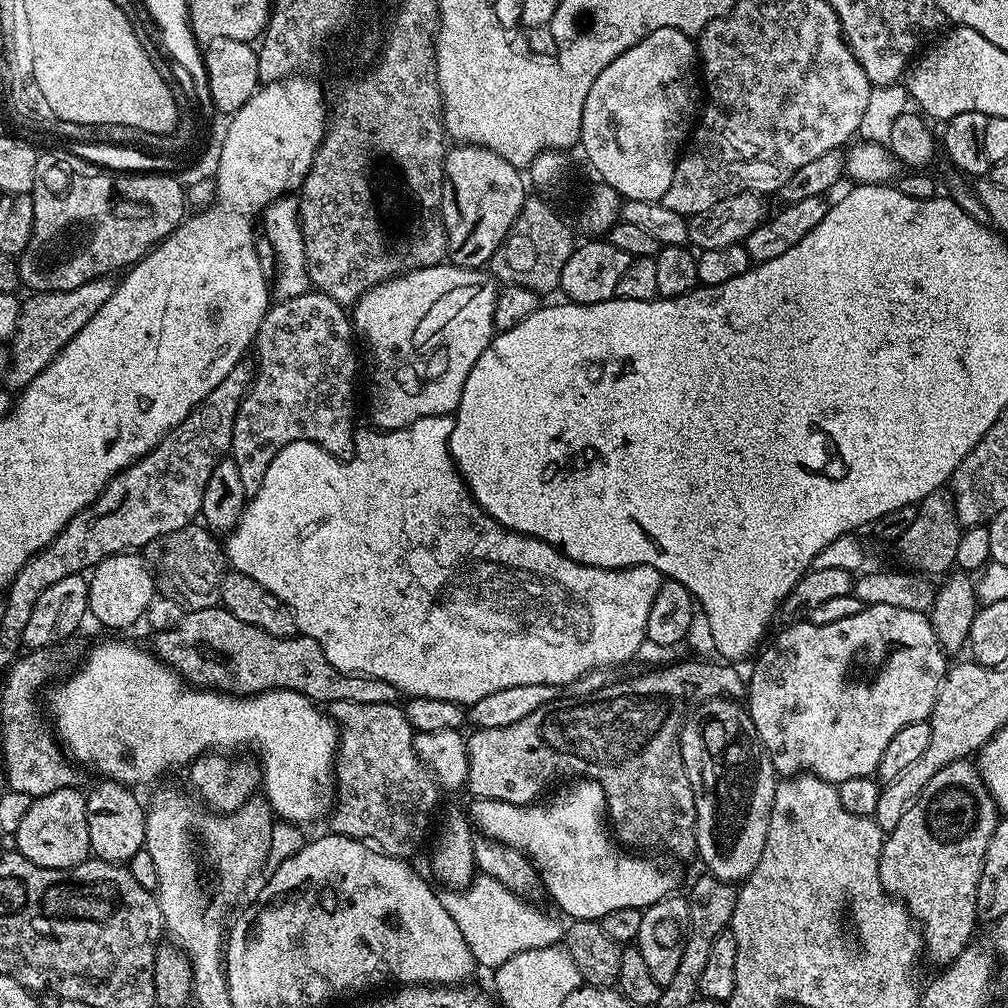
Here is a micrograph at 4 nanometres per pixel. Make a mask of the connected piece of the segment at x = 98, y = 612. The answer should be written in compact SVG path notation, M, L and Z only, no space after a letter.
M135 551L120 552L91 569L88 580L88 611L91 619L108 628L128 628L144 616L144 611L158 596L158 580L143 555Z

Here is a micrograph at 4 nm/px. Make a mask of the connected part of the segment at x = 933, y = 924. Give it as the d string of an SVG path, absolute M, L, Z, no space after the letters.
M966 759L938 770L906 814L902 814L898 826L887 833L880 855L878 878L882 878L884 889L891 892L912 915L920 929L927 959L929 956L939 966L951 964L973 939L972 931L978 925L976 891L997 819L996 803L982 782L979 767L971 759Z

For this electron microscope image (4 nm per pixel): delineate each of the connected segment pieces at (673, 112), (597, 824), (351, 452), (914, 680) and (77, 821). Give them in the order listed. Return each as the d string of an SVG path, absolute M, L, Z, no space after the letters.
M659 28L654 30L646 38L642 38L642 42L630 46L630 50L618 54L618 58L614 58L614 62L610 62L610 66L606 66L606 70L602 70L602 74L598 74L598 78L594 78L594 86L589 88L590 94L586 94L586 106L582 106L582 130L580 131L579 147L581 149L584 148L589 162L592 163L593 170L600 175L599 179L603 183L610 185L624 200L663 201L666 190L670 190L670 182L674 182L676 161L679 160L680 153L685 147L694 125L697 123L698 109L702 104L702 88L698 83L697 41L677 28Z
M587 778L577 779L576 784L569 786L565 792L560 792L553 798L549 804L545 802L533 802L531 804L511 804L510 802L498 802L497 800L477 800L473 799L472 812L470 811L470 820L473 825L479 830L485 837L497 840L500 843L504 843L506 846L517 848L518 851L524 853L527 856L533 866L540 874L541 882L543 884L543 891L549 896L552 895L552 900L561 908L562 911L568 915L568 918L572 920L601 920L606 914L610 914L610 910L626 910L627 908L639 908L641 910L648 908L654 902L659 900L665 900L668 896L673 895L677 891L676 888L676 876L668 868L659 868L652 860L643 860L643 855L629 854L617 841L614 839L613 833L610 831L610 821L608 818L608 803L604 797L604 787L598 783L597 780L590 780Z
M309 290L303 292L298 298L282 300L273 303L268 309L268 313L262 318L262 326L258 330L254 341L254 379L251 388L244 394L244 401L240 403L240 408L236 411L234 418L234 434L232 435L232 450L230 458L238 466L238 475L242 477L242 486L250 493L256 493L258 486L262 486L262 478L266 474L266 466L274 462L274 454L282 450L290 442L314 442L321 446L327 446L332 455L339 460L350 460L356 455L358 447L358 427L356 428L356 348L352 345L354 341L354 329L349 313L345 305L338 303L334 298L327 296L324 292Z
M869 604L858 614L853 614L850 618L842 618L839 622L830 622L829 624L801 622L789 624L780 631L784 632L777 634L776 641L764 653L762 653L763 651L759 653L760 661L753 666L752 677L749 675L746 680L748 716L754 722L756 733L764 743L764 749L768 751L768 757L774 766L777 777L791 778L801 774L811 774L817 776L819 780L838 785L846 782L846 778L872 776L878 762L882 762L882 750L886 750L886 746L890 746L890 738L894 738L894 734L898 734L898 730L902 730L907 724L928 720L931 717L932 707L936 704L938 690L942 686L945 674L948 673L950 660L934 634L931 619L925 613L902 610L902 606Z
M79 787L54 790L54 794L46 794L33 799L30 810L22 817L22 822L14 834L15 851L25 856L34 866L62 870L73 868L89 859L90 830L86 826L86 796Z

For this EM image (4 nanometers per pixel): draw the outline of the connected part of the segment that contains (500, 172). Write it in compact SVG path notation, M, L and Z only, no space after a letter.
M457 143L452 147L447 149L444 157L442 190L447 259L460 268L484 268L522 210L526 199L526 180L521 169L494 154L494 150L477 144Z

